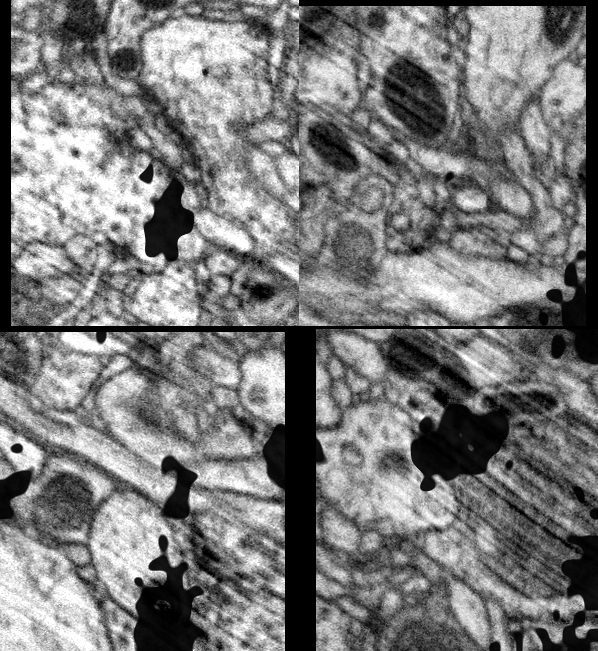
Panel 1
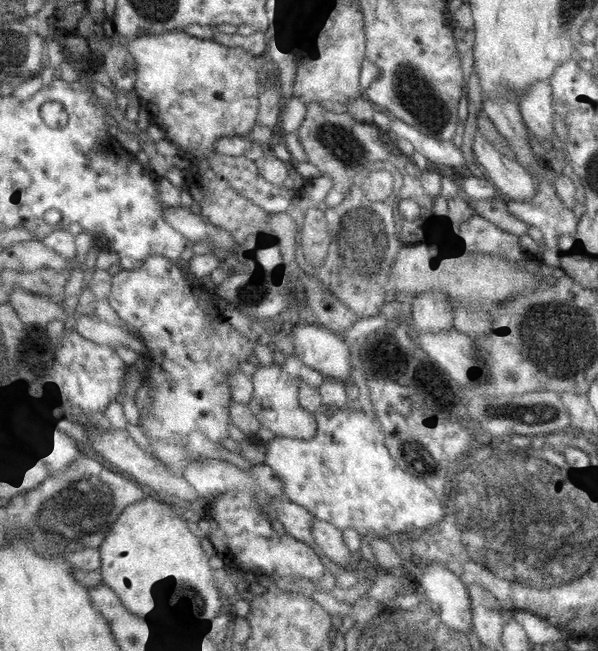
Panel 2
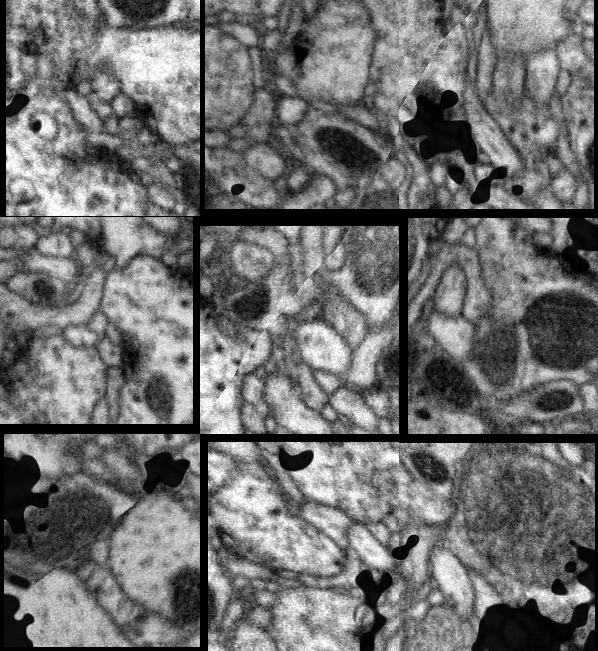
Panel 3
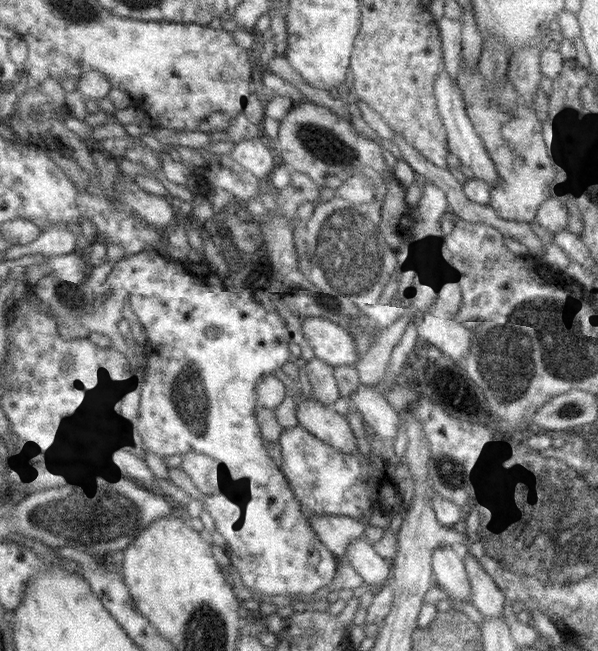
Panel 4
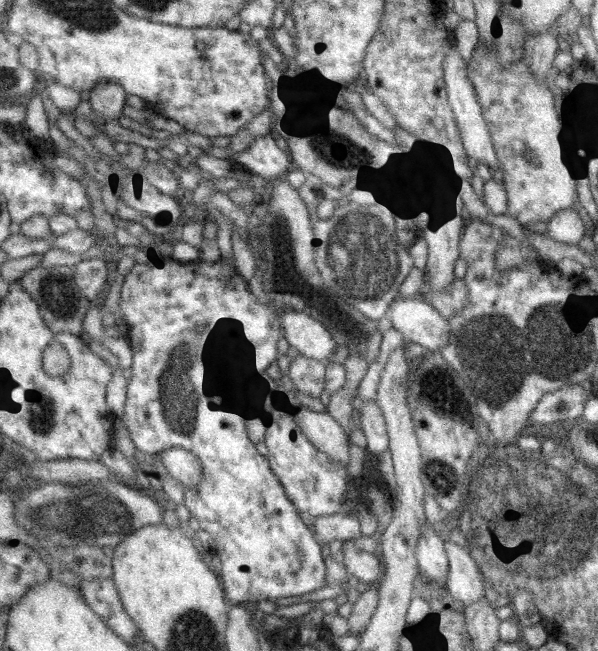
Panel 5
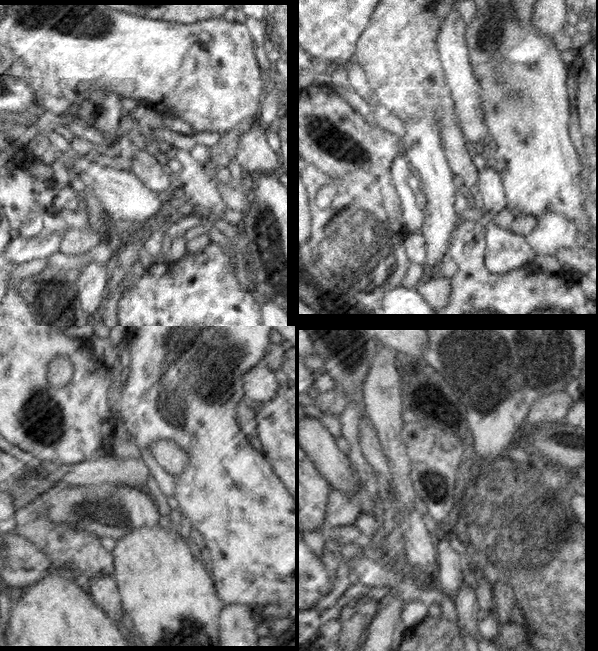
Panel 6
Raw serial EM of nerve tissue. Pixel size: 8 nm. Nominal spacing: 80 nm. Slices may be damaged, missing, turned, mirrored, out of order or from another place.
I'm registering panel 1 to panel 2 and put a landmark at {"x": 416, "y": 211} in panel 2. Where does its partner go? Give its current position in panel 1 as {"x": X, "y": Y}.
{"x": 409, "y": 224}

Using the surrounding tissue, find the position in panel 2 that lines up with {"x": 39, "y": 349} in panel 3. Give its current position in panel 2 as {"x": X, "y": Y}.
{"x": 52, "y": 341}

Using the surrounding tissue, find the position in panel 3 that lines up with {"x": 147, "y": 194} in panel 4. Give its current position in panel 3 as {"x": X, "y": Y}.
{"x": 154, "y": 206}

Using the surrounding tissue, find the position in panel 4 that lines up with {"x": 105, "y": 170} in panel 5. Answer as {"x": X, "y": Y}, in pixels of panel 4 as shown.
{"x": 91, "y": 167}

